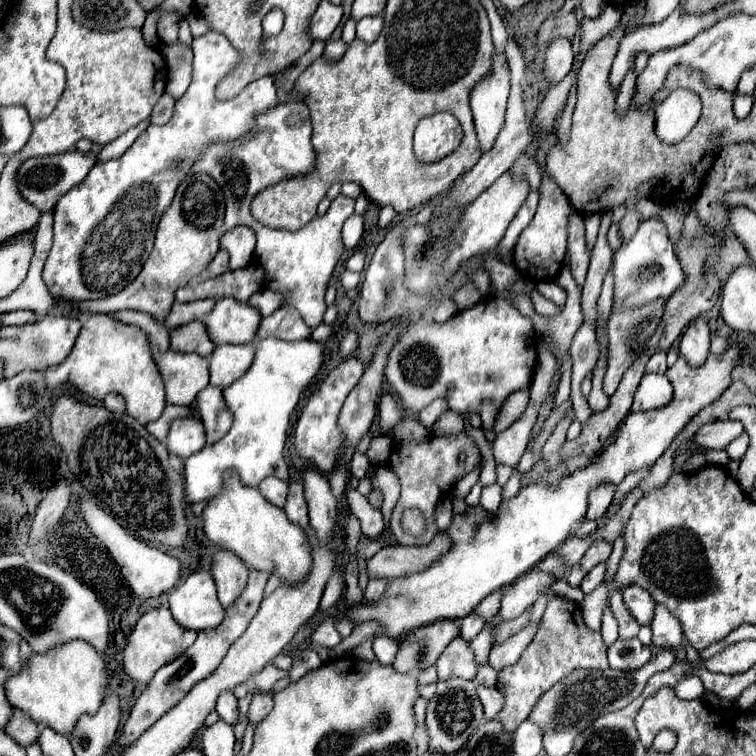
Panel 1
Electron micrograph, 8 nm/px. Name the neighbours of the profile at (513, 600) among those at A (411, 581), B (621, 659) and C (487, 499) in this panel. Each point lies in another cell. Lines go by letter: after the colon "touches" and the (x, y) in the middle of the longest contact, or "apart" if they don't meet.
A: touches (518, 578)
B: apart
C: apart

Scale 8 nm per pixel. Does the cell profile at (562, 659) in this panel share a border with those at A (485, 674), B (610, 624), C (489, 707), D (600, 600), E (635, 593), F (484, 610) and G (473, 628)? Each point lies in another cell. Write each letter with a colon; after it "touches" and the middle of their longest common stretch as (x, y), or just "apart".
A: touches (496, 678)
B: touches (603, 639)
C: touches (502, 697)
D: touches (584, 621)
E: apart
F: apart
G: apart

